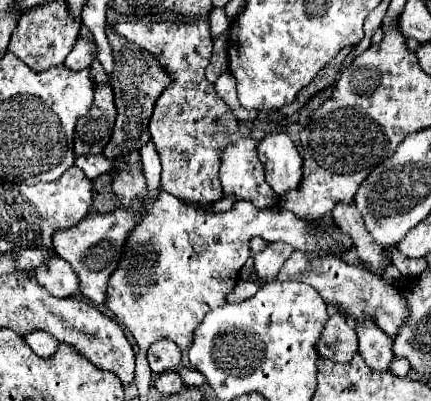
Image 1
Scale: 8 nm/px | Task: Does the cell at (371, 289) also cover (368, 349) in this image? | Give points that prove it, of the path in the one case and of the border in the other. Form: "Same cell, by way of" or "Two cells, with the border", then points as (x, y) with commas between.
Two cells, with the border (355, 325), (364, 322), (364, 320), (373, 320), (374, 324), (381, 331), (384, 331), (393, 339)

